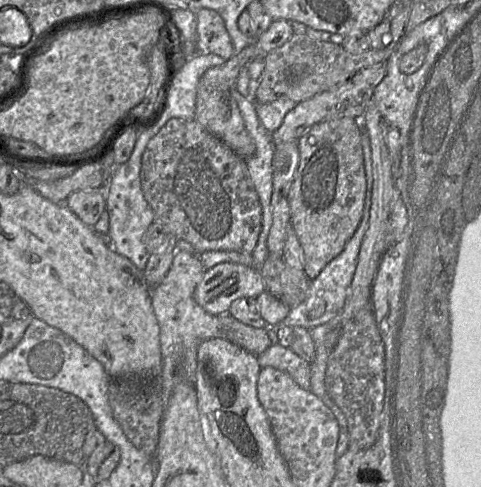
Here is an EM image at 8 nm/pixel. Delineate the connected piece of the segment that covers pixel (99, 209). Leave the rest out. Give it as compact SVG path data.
M75 191L65 201L67 207L85 224L93 227L106 209L106 199L100 191Z

